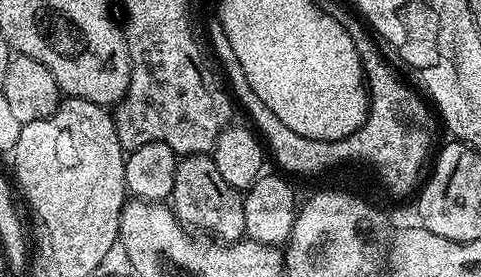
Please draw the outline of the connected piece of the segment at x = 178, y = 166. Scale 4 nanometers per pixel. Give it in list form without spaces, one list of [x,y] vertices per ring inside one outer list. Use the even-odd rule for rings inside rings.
[[[210,154],[184,155],[175,164],[173,189],[169,206],[184,227],[195,233],[206,233],[224,243],[233,243],[245,235],[243,195],[217,170]]]

